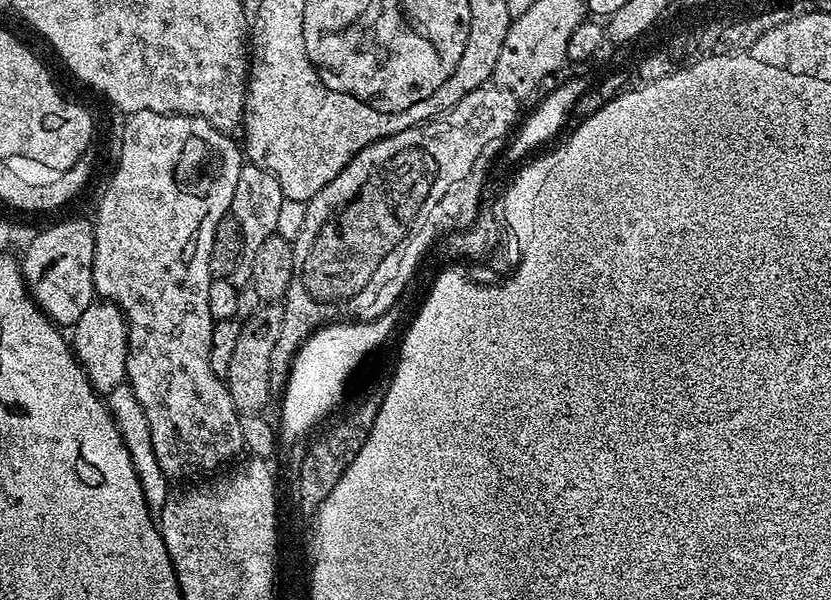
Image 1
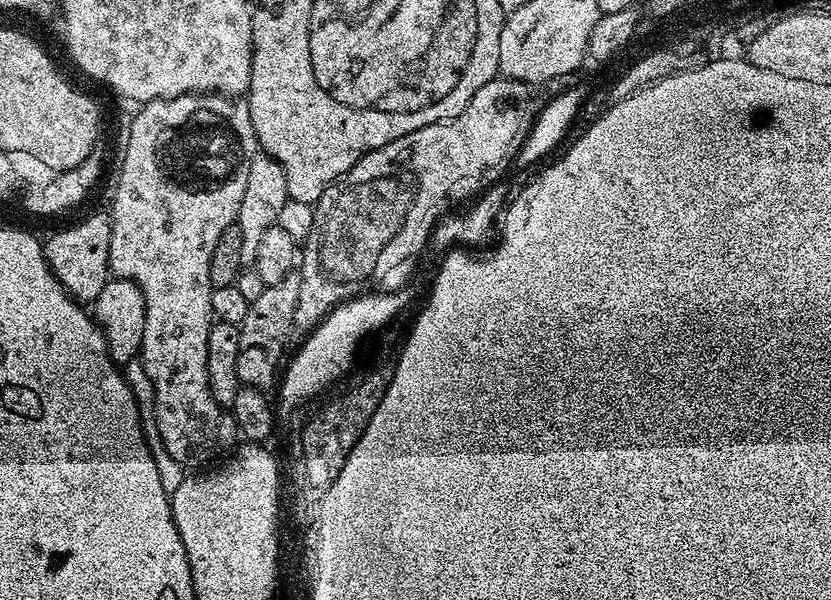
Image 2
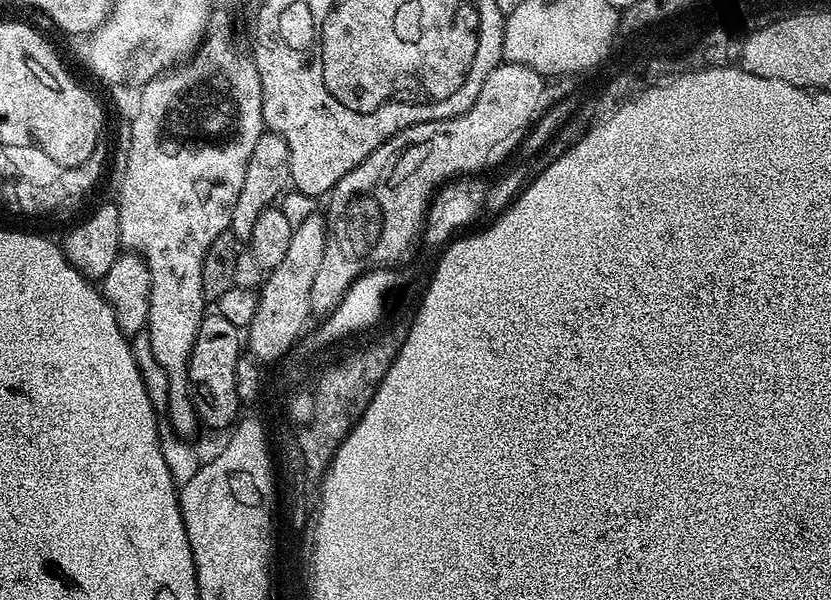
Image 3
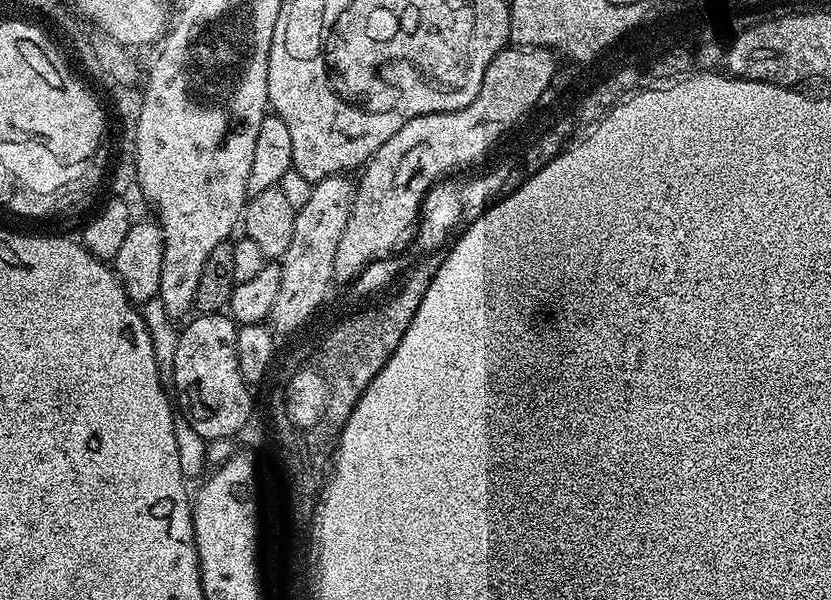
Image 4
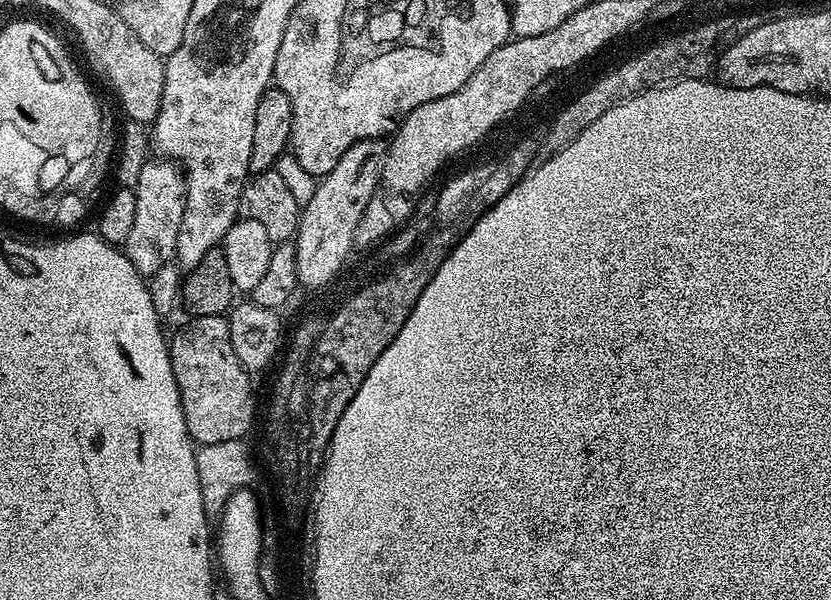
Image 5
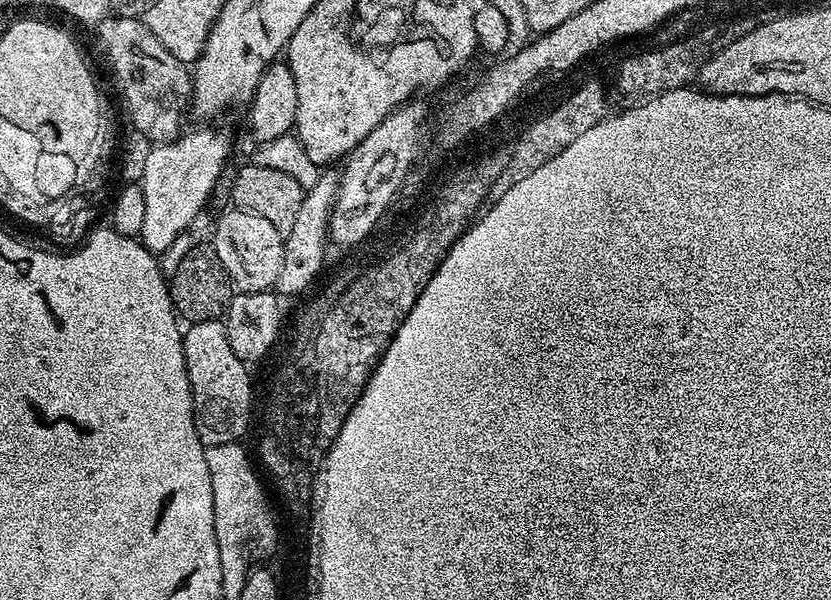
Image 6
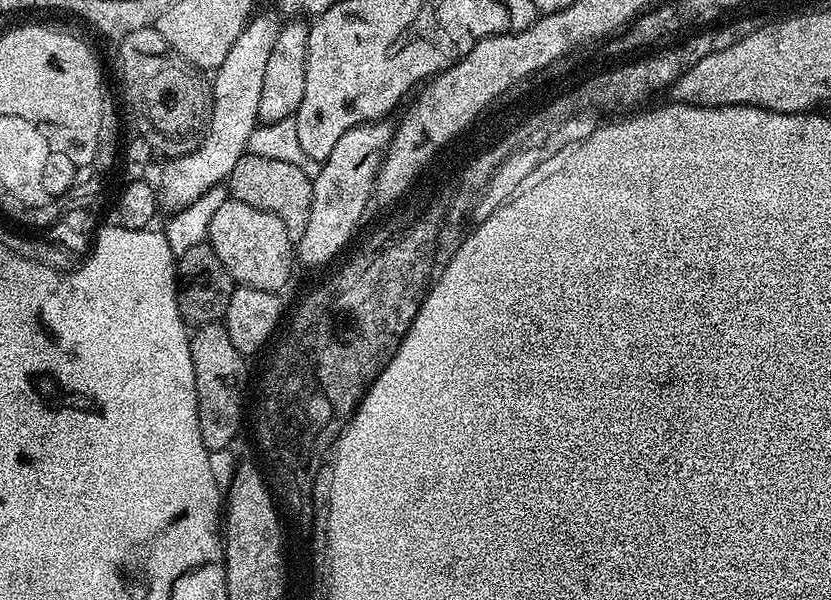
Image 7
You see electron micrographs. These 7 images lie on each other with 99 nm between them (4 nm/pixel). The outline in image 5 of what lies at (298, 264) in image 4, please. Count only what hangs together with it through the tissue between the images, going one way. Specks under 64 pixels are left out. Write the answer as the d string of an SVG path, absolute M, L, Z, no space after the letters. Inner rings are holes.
M383 139L374 140L376 150L366 156L350 156L350 150L346 150L346 154L338 158L338 166L317 183L314 198L302 205L300 225L296 228L300 231L300 276L305 284L323 283L339 268L345 254L351 256L356 220L359 220L365 200L376 183L376 175L385 157L384 144Z

